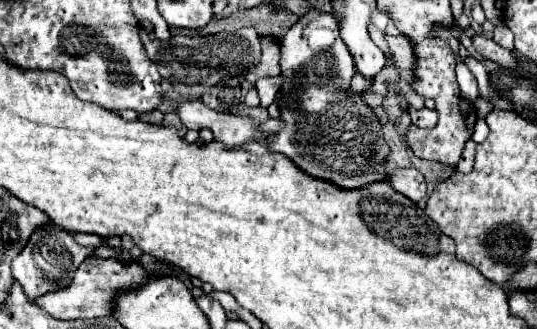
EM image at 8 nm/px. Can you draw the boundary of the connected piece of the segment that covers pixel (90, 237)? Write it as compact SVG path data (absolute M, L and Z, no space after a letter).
M73 234L73 236L81 246L109 246L105 238L95 236L95 234Z

